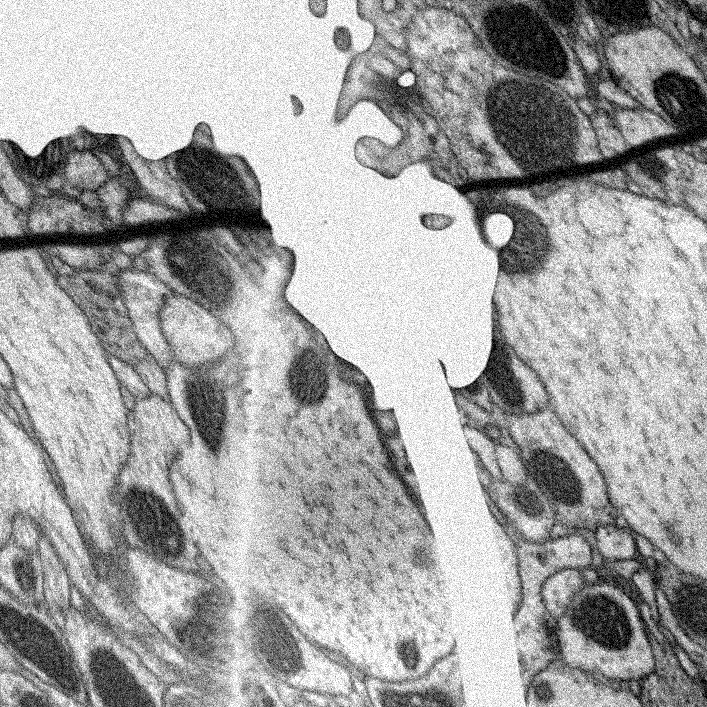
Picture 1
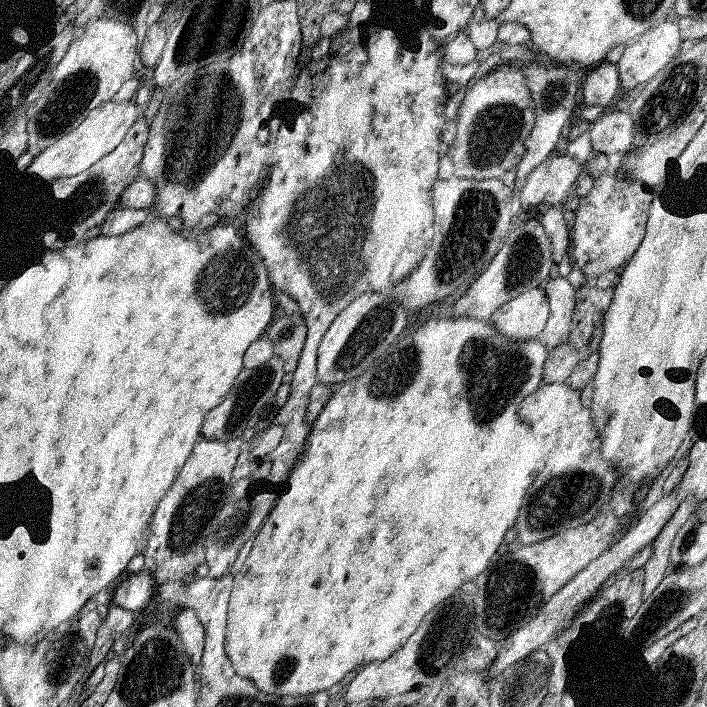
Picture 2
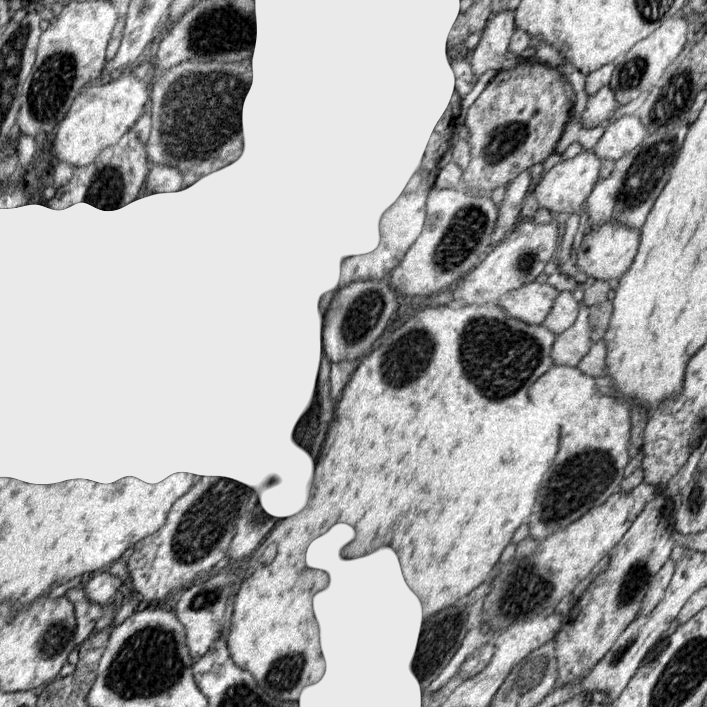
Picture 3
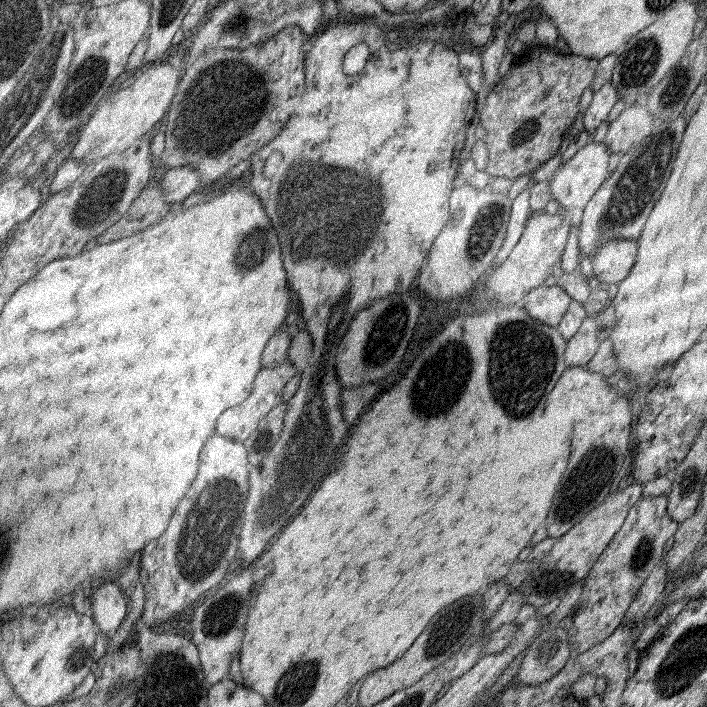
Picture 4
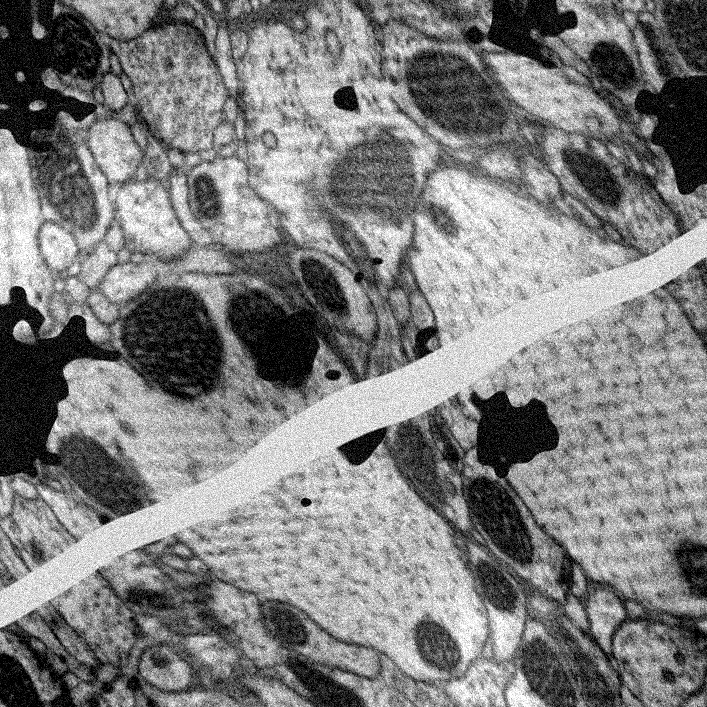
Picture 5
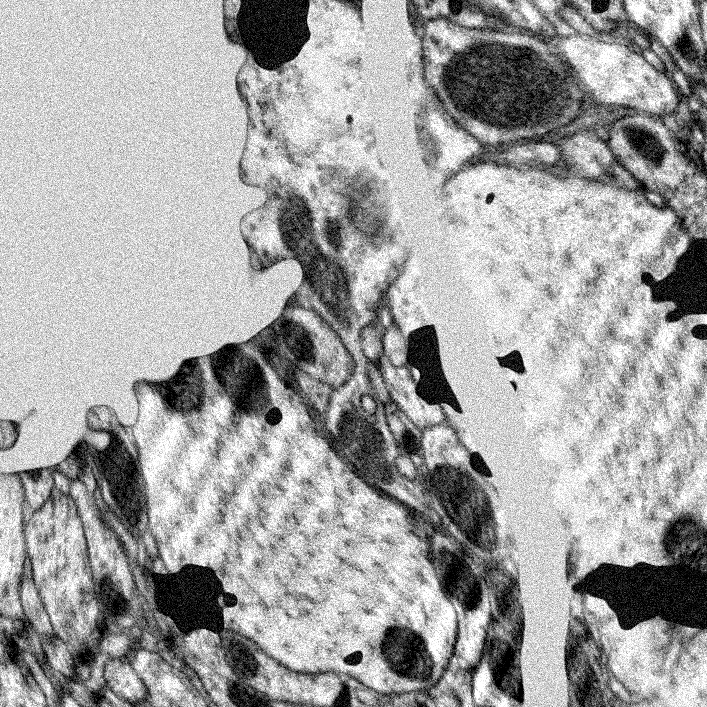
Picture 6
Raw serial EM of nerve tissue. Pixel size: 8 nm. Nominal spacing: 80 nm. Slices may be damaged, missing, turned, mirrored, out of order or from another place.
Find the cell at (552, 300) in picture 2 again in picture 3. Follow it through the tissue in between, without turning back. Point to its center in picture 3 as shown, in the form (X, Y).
(563, 314)

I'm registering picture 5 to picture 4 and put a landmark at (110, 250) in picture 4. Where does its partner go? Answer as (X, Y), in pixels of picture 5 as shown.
(588, 236)

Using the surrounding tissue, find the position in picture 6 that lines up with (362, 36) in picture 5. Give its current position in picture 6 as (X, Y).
(350, 51)

